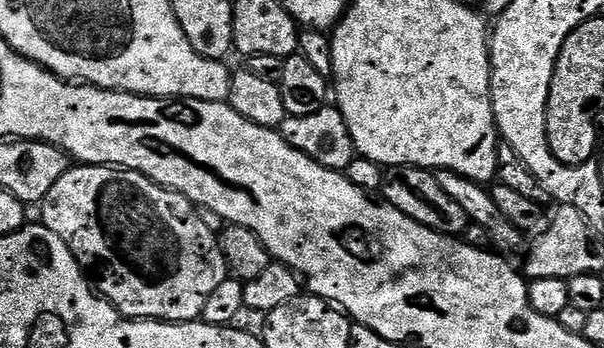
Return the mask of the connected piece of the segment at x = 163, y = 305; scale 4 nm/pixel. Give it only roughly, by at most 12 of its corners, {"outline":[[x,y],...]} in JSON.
{"outline":[[71,166],[41,226],[127,319],[201,320],[228,277],[180,192]]}

